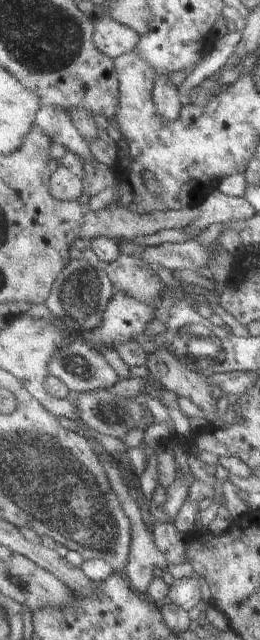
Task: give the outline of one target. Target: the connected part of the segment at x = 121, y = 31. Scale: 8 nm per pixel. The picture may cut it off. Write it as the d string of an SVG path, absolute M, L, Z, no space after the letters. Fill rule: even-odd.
M104 16L96 18L95 42L98 48L113 59L128 54L137 48L140 34L122 24L118 19Z

